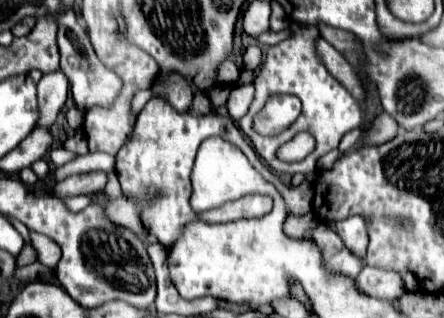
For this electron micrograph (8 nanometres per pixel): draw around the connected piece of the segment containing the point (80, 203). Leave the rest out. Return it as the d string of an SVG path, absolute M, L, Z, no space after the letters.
M78 196L78 198L64 198L62 202L70 212L80 212L90 204L90 198L88 196Z

